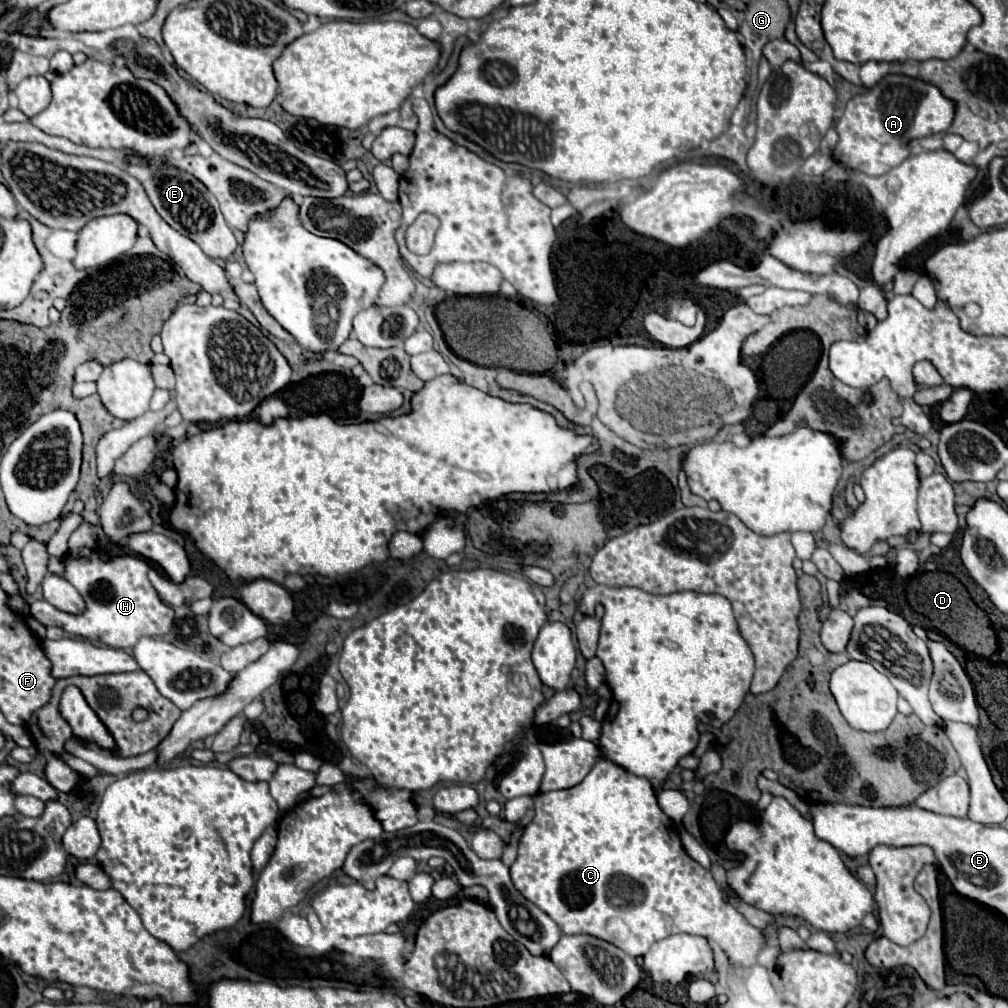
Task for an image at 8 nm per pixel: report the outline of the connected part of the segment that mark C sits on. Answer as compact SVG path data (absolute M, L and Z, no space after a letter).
M599 757L589 775L575 787L539 793L533 803L535 817L519 839L519 855L511 865L515 887L541 911L545 911L563 933L589 933L621 947L631 957L645 955L649 947L673 933L705 935L717 943L731 965L751 967L757 963L767 937L753 927L733 905L725 903L709 869L691 859L675 831L673 821L659 809L653 783L625 771L621 765Z

